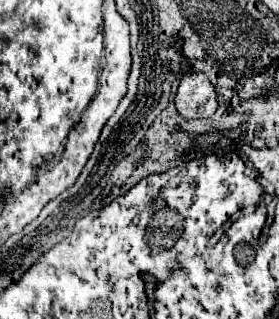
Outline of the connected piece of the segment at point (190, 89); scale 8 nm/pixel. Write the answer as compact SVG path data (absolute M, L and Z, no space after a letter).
M192 72L180 80L176 92L176 108L184 118L206 118L218 108L216 90L202 72Z

